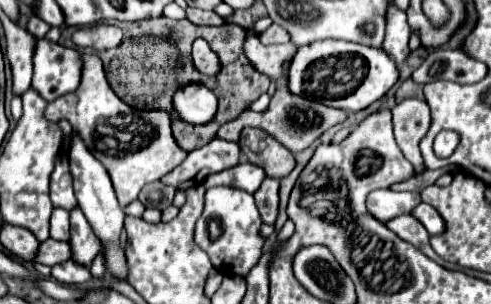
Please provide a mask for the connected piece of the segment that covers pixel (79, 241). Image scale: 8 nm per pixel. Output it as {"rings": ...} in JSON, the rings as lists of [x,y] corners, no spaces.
{"rings":[[[76,207],[70,211],[70,251],[72,251],[72,261],[78,261],[80,265],[90,267],[94,257],[100,251],[100,241],[94,235],[90,223],[86,221],[84,213]]]}

